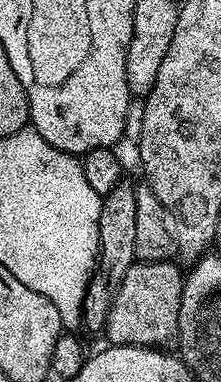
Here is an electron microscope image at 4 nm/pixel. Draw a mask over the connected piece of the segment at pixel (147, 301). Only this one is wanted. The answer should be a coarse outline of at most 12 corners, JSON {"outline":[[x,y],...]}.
{"outline":[[138,260],[108,310],[109,343],[161,349],[178,334],[183,269]]}

